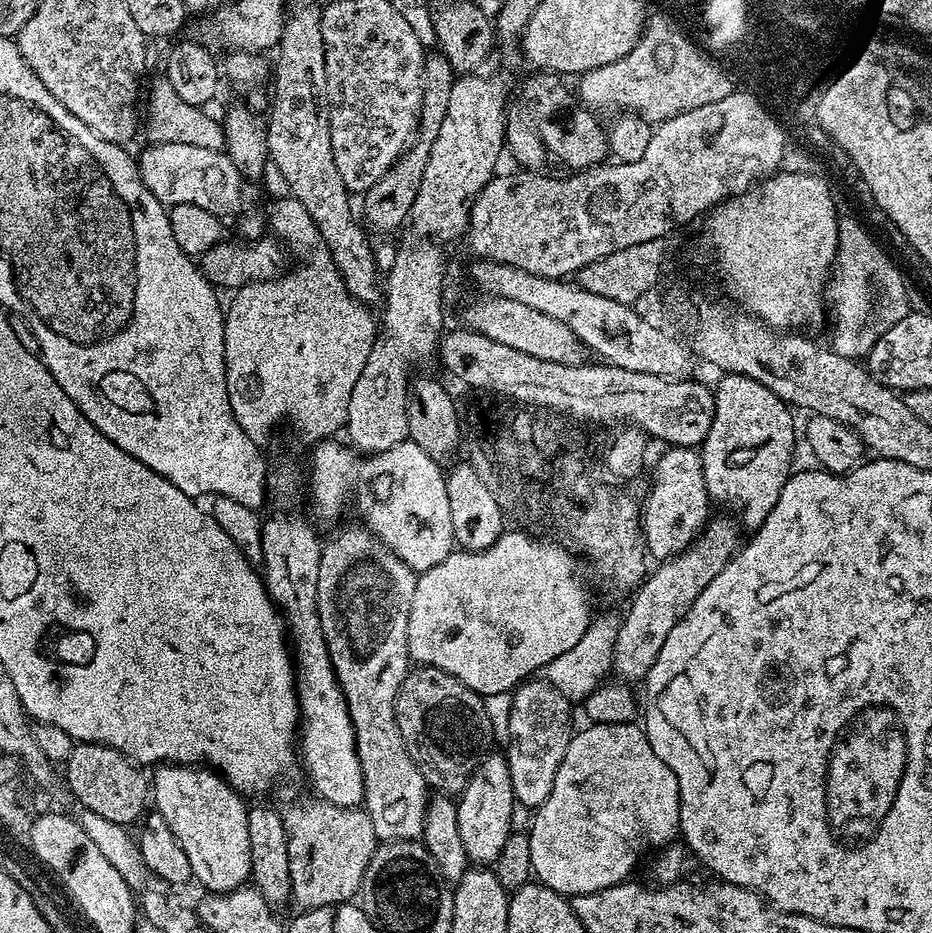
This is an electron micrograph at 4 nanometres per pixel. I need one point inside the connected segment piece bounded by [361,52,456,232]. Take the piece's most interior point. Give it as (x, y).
(385, 205)

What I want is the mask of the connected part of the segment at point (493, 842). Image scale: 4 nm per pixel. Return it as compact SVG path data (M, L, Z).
M489 754L478 766L458 797L458 828L462 834L462 846L466 846L469 861L476 866L495 865L506 838L514 830L512 815L518 812L514 786L510 782L510 770L503 755Z

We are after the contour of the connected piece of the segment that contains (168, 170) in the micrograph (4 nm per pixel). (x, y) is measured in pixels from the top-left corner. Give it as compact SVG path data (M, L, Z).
M184 142L149 143L148 149L138 156L140 181L165 206L189 204L198 206L202 214L235 217L241 211L240 195L244 188L238 166L221 149L190 146Z

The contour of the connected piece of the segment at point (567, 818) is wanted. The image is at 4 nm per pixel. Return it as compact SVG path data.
M635 723L588 726L585 732L577 731L573 735L570 746L566 750L566 758L562 758L562 766L558 766L558 774L554 778L554 790L550 790L550 798L546 798L546 802L541 808L535 809L533 816L536 817L533 818L532 828L530 827L528 832L528 841L530 842L530 858L535 879L565 898L585 896L591 892L606 890L615 884L625 883L631 877L628 875L631 874L632 867L639 862L640 855L648 847L652 847L652 850L659 850L677 839L680 831L678 782L674 778L670 766L666 766L666 762L662 762L662 758L658 758L658 754L654 754L643 727L637 726Z

